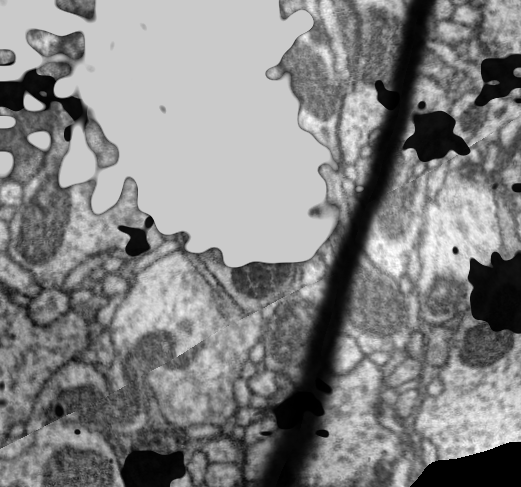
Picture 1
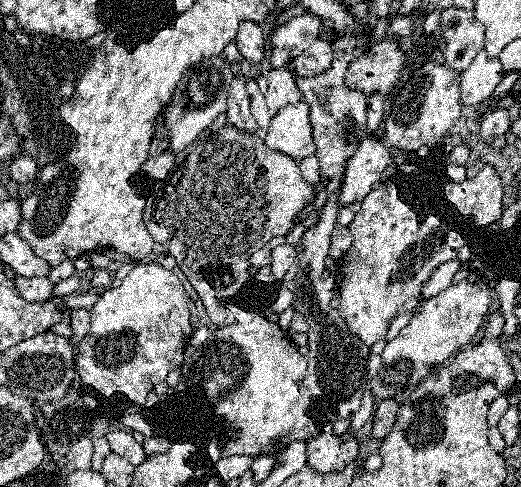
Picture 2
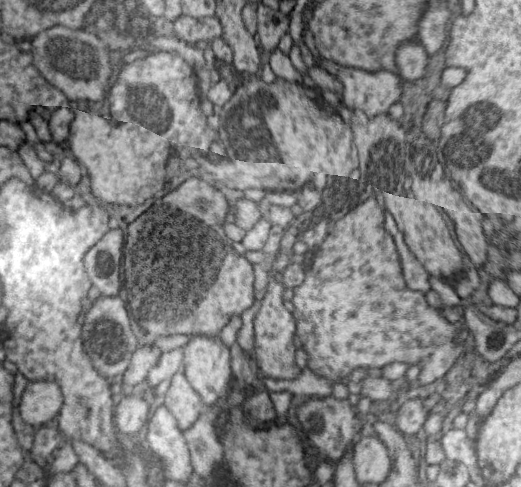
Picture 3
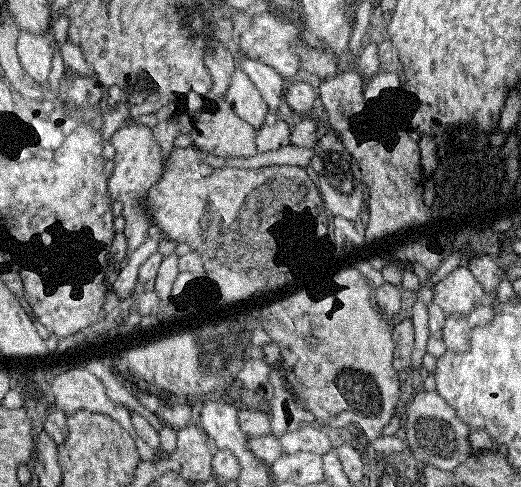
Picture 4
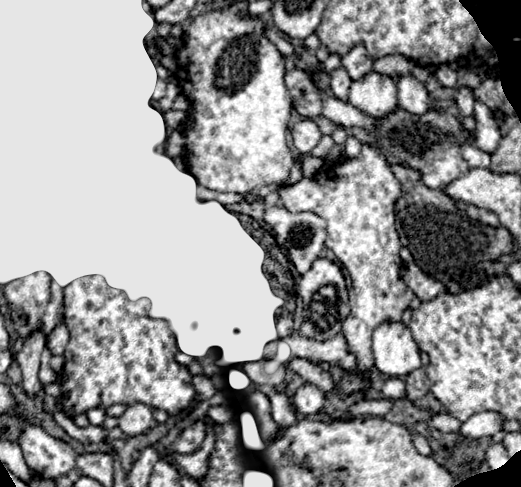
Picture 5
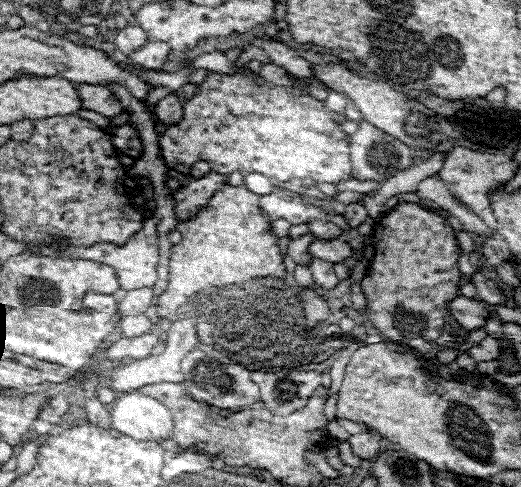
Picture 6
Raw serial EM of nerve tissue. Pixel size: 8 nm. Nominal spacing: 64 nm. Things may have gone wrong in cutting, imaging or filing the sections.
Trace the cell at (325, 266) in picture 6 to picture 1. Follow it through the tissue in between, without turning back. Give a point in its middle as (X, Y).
(314, 272)

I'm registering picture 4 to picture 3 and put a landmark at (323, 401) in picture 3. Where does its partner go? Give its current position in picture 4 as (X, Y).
(83, 114)

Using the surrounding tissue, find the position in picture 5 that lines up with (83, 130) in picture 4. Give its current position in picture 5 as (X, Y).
(175, 405)

